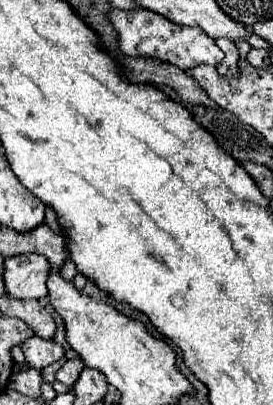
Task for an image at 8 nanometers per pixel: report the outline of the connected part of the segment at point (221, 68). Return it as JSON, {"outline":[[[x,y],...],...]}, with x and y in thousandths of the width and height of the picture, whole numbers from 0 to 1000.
{"outline":[[[802,94],[788,104],[824,128],[824,148],[795,163],[795,178],[810,188],[832,188],[832,193],[875,188],[875,123],[868,123],[868,114],[846,99],[832,99],[832,94]]]}

